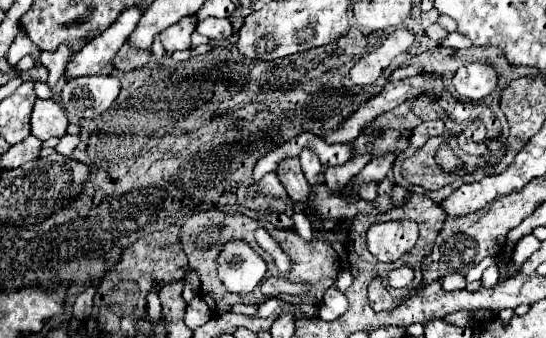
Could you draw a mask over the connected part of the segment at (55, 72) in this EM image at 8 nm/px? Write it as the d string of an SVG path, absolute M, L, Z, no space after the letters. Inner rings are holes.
M59 46L59 50L55 50L55 52L41 52L39 62L49 70L49 82L47 82L49 86L55 86L57 80L63 76L69 56L71 56L69 48L65 48L65 46Z

